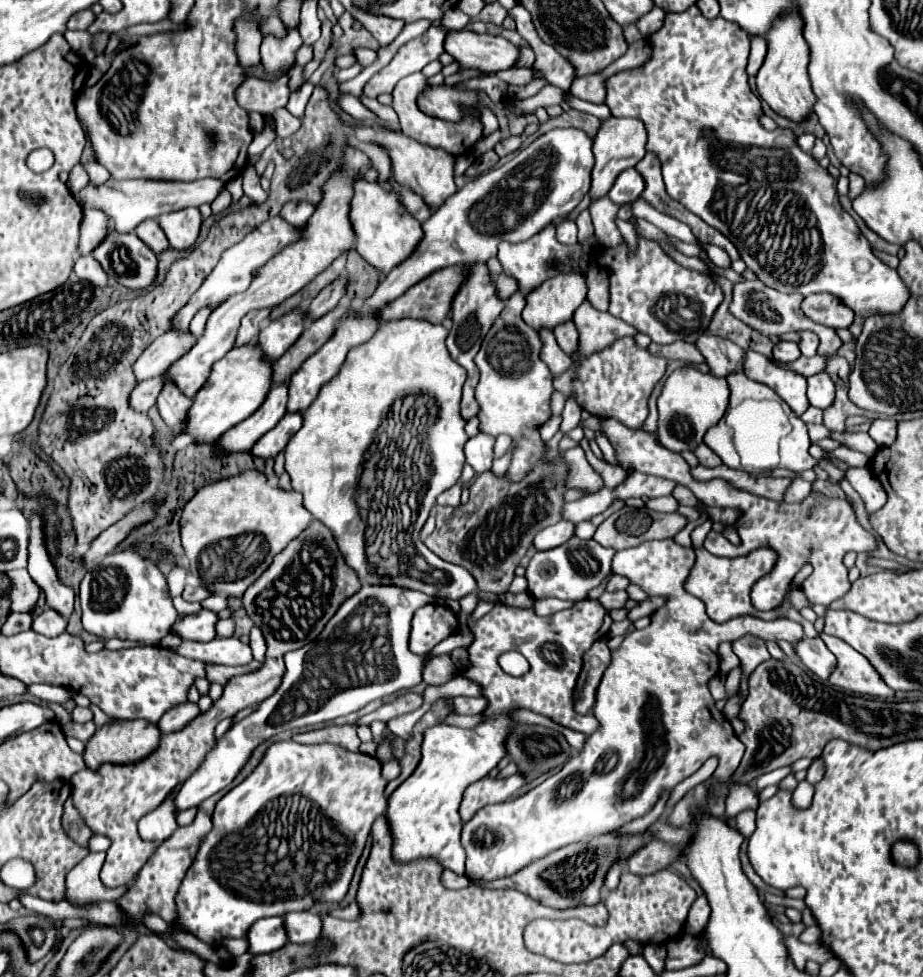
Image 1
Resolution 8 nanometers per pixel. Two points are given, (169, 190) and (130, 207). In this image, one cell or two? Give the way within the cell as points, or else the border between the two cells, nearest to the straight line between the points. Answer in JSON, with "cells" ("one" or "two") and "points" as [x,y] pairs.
{"cells":"one","points":[[149,193]]}

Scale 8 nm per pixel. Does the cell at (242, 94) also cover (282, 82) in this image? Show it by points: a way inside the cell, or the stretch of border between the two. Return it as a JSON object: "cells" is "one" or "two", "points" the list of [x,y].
{"cells":"one","points":[[244,89],[264,85]]}

